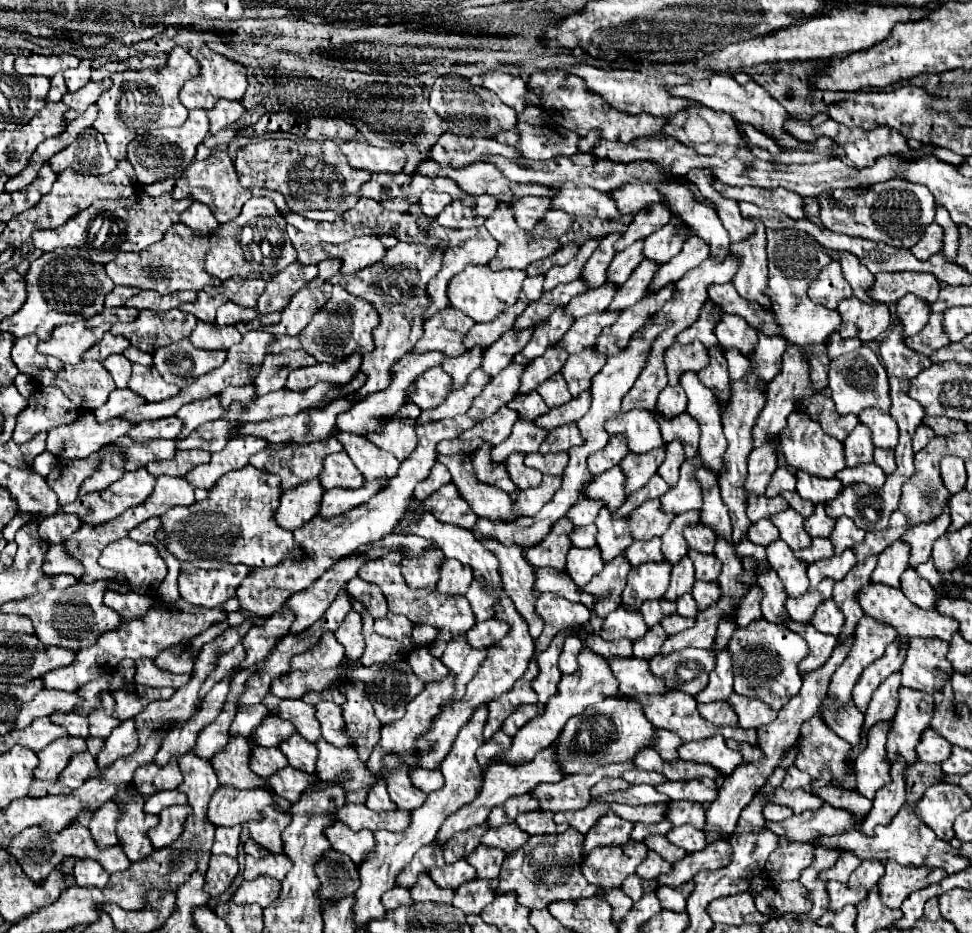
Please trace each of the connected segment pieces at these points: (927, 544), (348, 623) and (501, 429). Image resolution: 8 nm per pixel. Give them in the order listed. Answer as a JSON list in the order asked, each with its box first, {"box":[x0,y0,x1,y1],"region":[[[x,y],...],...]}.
[{"box":[901,507,951,567],"region":[[[945,507],[943,515],[937,517],[933,523],[915,525],[909,531],[903,533],[901,541],[905,541],[911,547],[911,557],[909,557],[911,567],[917,567],[917,565],[925,563],[931,557],[933,543],[937,541],[937,537],[947,533],[949,523],[951,523],[951,517],[949,517],[949,509]]]},{"box":[335,611,365,663],"region":[[[351,611],[343,625],[335,631],[335,637],[337,641],[345,647],[345,657],[347,661],[355,663],[361,659],[361,653],[365,651],[365,641],[363,641],[363,633],[361,633],[361,615],[357,615],[355,611]]]},{"box":[461,407,517,445],"region":[[[501,407],[493,417],[485,419],[481,423],[475,423],[471,429],[461,433],[461,439],[481,437],[483,441],[489,441],[491,445],[499,445],[501,441],[505,441],[509,437],[515,421],[517,421],[517,413],[511,411],[509,407]]]}]

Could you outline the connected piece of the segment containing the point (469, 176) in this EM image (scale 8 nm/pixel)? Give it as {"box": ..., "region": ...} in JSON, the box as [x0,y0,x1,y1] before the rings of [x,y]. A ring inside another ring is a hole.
{"box":[416,159,557,203],"region":[[[426,159],[418,166],[416,174],[429,175],[429,177],[449,177],[467,195],[487,193],[505,203],[511,203],[517,197],[527,197],[527,195],[555,197],[555,193],[557,193],[553,187],[547,187],[547,185],[517,185],[515,181],[509,181],[491,163],[473,163],[463,169],[451,169],[451,167],[439,167],[435,161]]]}

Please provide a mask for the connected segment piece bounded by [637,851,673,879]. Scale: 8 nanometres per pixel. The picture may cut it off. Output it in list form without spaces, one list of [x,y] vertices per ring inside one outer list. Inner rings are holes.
[[[649,851],[649,855],[643,861],[643,865],[637,867],[637,875],[645,877],[645,879],[657,879],[663,873],[671,873],[671,869],[673,869],[671,863],[667,863],[665,859],[661,859],[657,853]]]

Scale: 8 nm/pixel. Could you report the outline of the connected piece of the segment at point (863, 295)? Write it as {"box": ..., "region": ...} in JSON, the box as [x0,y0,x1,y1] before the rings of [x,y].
{"box":[827,251,875,301],"region":[[[827,251],[827,253],[831,255],[831,259],[841,263],[843,277],[851,285],[853,295],[859,297],[861,301],[871,301],[867,295],[867,289],[875,281],[875,277],[869,273],[869,269],[865,265],[861,265],[861,261],[857,261],[857,257],[853,257],[849,253],[837,253],[837,251]]]}

